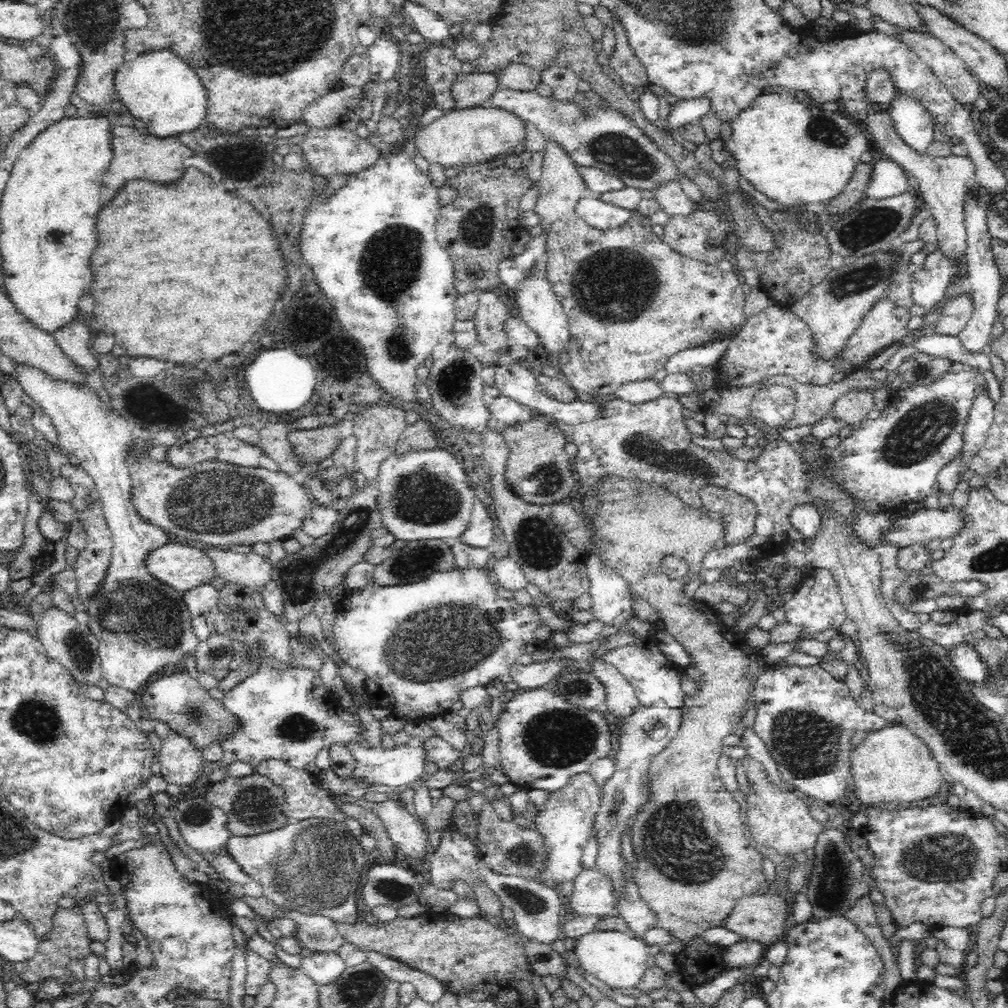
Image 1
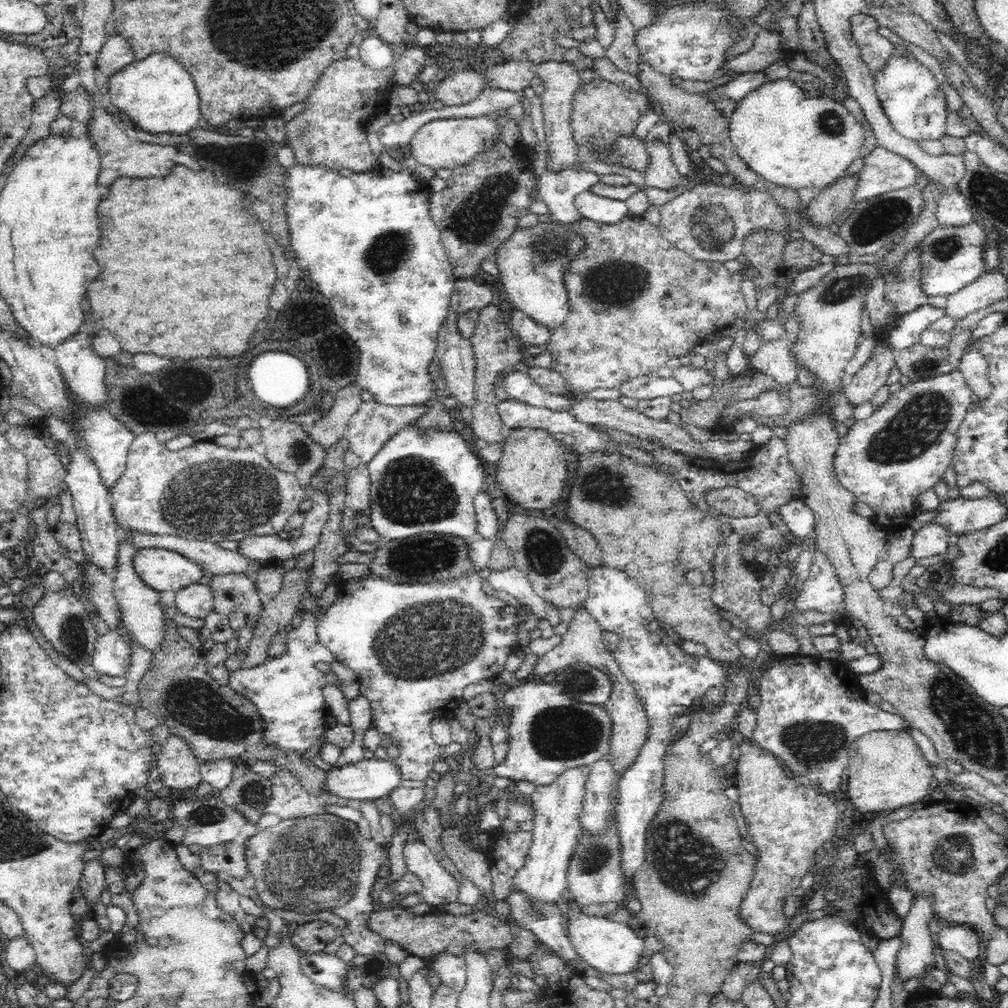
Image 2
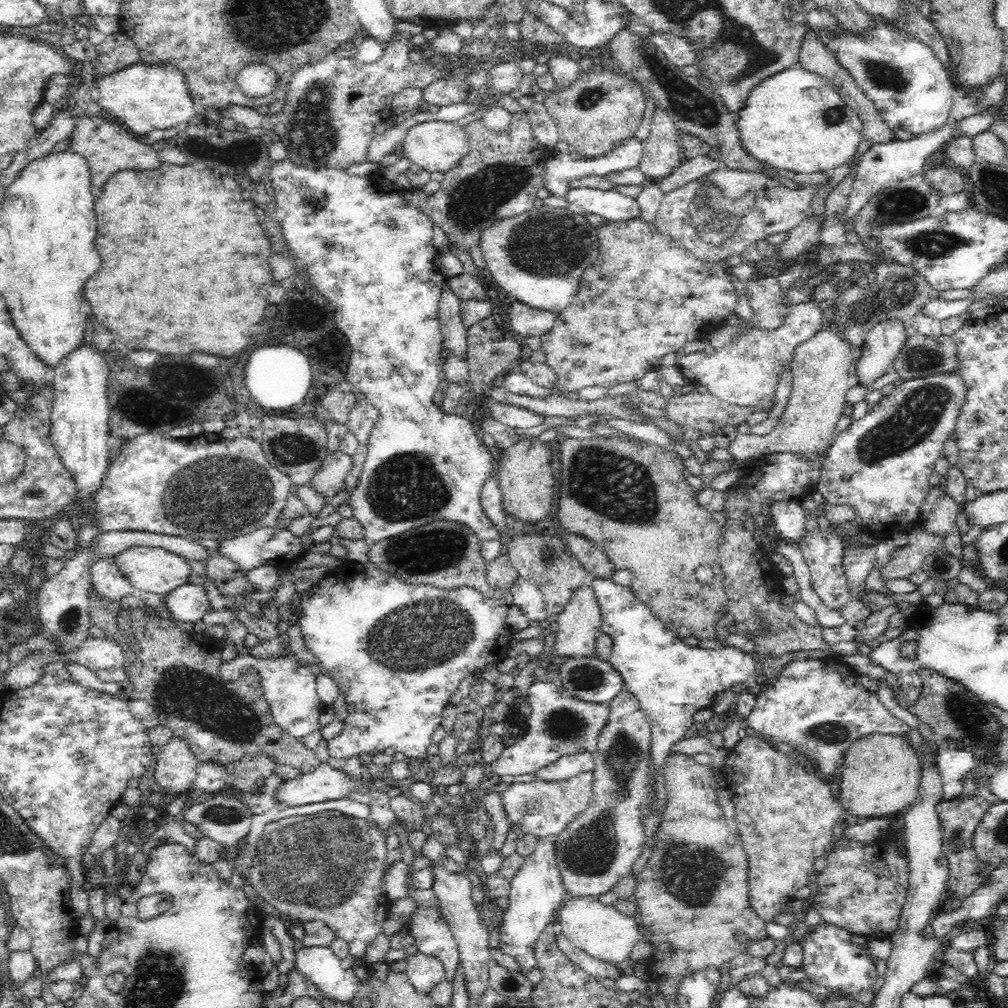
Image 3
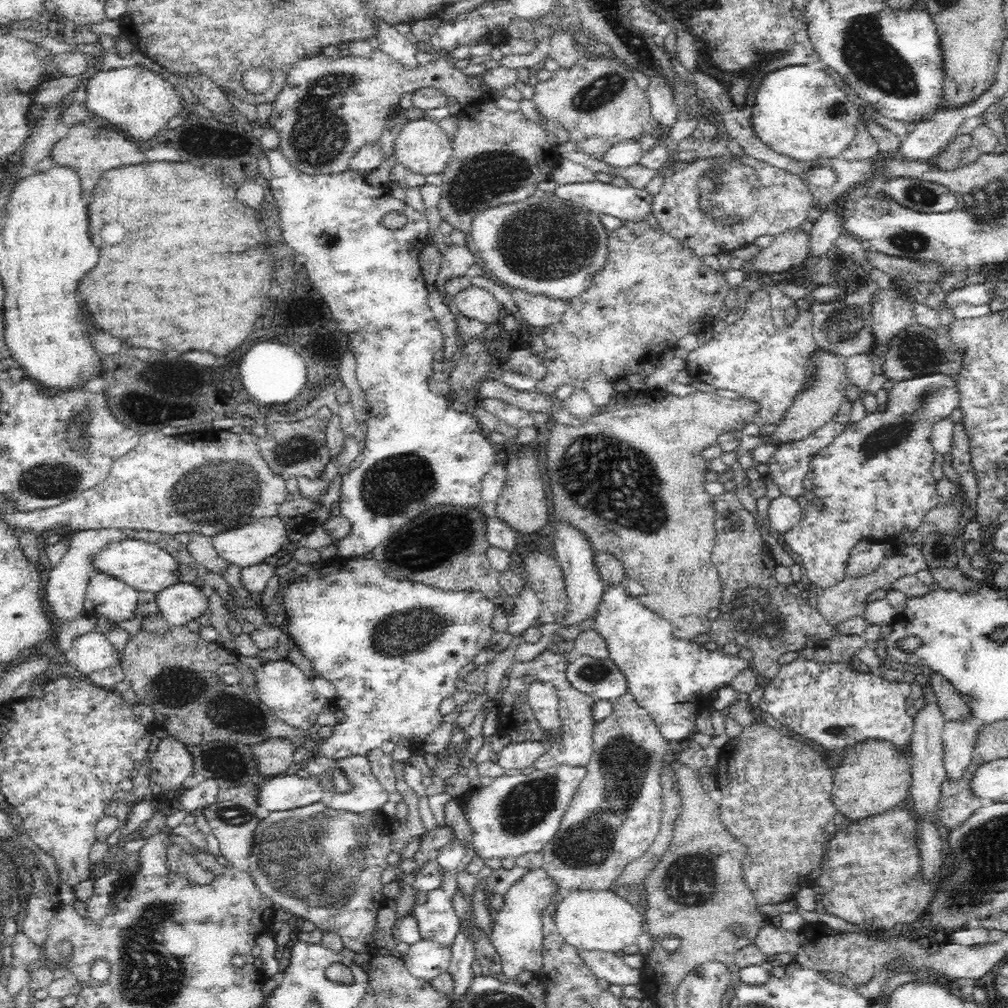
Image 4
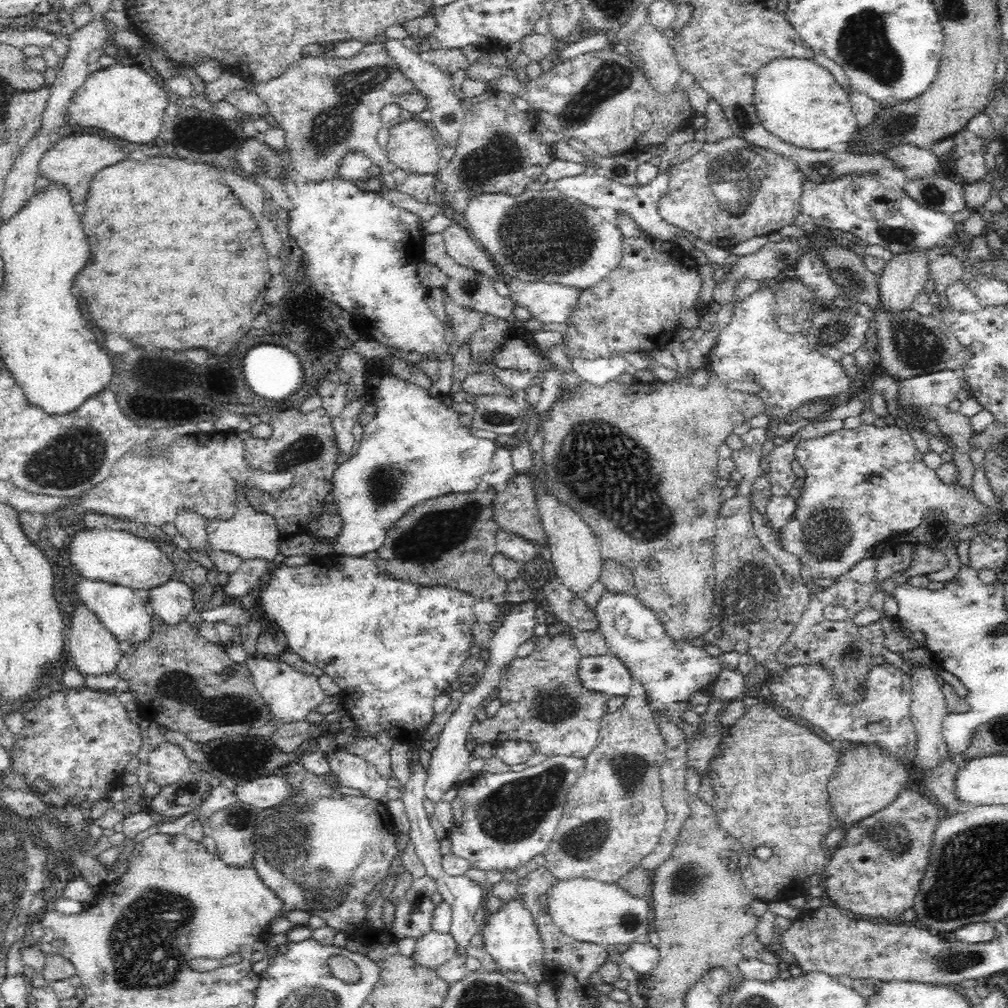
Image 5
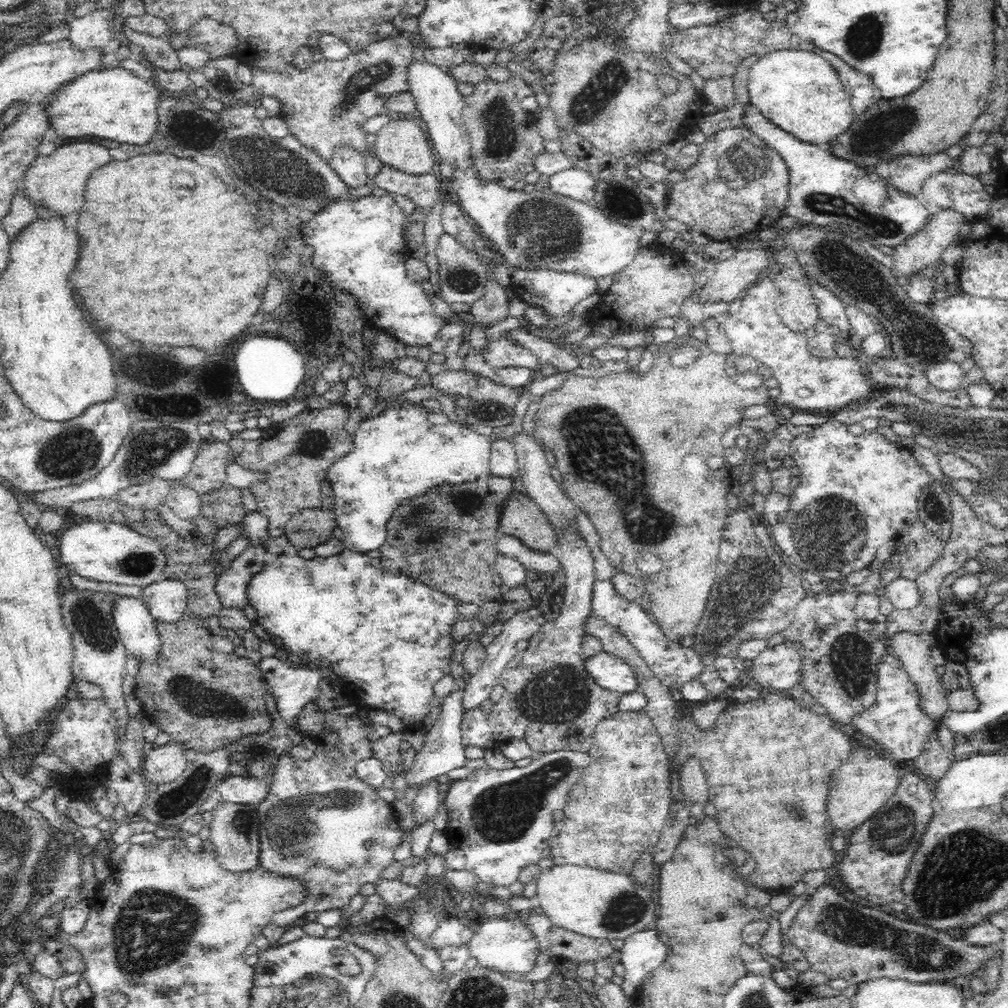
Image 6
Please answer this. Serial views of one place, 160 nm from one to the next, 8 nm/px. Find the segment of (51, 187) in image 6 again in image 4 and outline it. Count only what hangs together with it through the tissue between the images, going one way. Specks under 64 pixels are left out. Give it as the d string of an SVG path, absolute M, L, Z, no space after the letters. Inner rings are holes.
M82 123L68 128L67 135L54 145L49 155L52 165L72 169L77 174L84 200L92 197L92 190L103 172L119 166L144 162L145 158L140 147L136 148L133 141L122 132L106 129L105 126L89 128Z

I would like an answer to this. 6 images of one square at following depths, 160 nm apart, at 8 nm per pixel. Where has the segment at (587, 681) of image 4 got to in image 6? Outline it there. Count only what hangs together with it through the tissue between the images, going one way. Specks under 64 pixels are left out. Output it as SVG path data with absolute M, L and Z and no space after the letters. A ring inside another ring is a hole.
M604 650L587 659L585 667L594 677L594 681L608 690L624 695L638 688L638 681L632 667L621 658Z

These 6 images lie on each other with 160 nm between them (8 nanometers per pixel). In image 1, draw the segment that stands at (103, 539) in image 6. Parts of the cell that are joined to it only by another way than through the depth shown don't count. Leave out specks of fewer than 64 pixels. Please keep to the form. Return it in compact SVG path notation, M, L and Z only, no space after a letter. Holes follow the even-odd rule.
M166 543L151 550L145 559L146 571L154 579L181 593L216 578L216 571L212 564L208 561L208 556L201 551L200 546L192 543Z

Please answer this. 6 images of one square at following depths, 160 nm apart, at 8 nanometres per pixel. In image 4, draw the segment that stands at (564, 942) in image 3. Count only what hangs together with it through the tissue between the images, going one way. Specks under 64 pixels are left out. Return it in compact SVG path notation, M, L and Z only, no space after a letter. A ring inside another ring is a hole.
M580 950L580 953L585 964L598 979L604 979L618 986L639 984L642 981L643 972L628 966L620 956L616 956L615 952Z

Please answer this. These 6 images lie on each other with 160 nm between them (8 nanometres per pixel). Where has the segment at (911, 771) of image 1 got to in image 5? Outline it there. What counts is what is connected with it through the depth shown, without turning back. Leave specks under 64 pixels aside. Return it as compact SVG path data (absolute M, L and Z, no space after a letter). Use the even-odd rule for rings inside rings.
M859 743L853 750L843 747L846 752L840 757L840 766L836 767L836 772L832 774L830 782L827 782L828 794L830 794L830 804L834 814L846 822L846 824L856 824L868 815L888 806L901 790L908 786L908 770L901 760L886 754L886 751L879 746Z

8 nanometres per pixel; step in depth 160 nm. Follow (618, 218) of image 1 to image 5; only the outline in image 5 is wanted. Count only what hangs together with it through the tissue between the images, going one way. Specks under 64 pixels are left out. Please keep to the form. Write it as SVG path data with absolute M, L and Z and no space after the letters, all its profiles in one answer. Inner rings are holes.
M588 170L579 175L572 175L571 177L560 178L555 182L555 188L558 189L565 197L572 197L576 201L583 202L592 206L598 216L602 216L606 222L616 225L616 219L618 211L624 211L630 215L635 223L648 235L652 235L654 238L658 238L663 241L674 240L678 236L686 236L692 240L696 249L704 252L708 260L711 263L715 263L721 267L727 269L728 265L725 260L729 257L730 249L726 249L720 246L714 246L701 238L696 237L692 232L669 224L663 220L663 217L659 214L658 206L660 199L668 192L668 186L670 184L670 175L658 174L654 180L651 180L648 184L638 184L636 186L626 186L620 184L615 180L610 180L605 176L599 174L591 174Z

